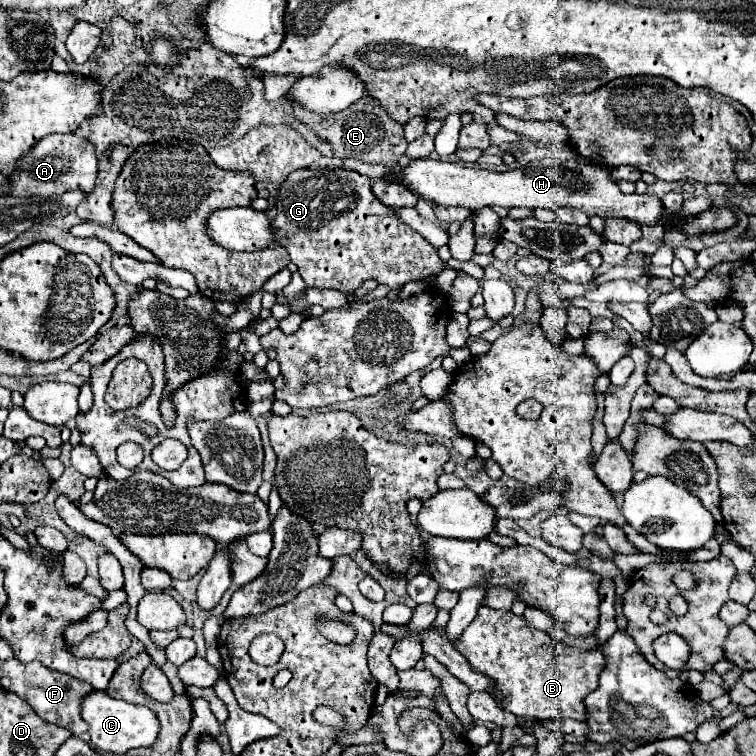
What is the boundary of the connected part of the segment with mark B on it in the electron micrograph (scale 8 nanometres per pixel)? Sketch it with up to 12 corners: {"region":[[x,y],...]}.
{"region":[[481,606],[455,648],[515,716],[585,720],[605,668]]}

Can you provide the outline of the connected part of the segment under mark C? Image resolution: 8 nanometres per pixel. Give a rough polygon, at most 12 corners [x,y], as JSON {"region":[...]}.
{"region":[[107,692],[85,696],[91,744],[125,754],[153,744],[157,716]]}

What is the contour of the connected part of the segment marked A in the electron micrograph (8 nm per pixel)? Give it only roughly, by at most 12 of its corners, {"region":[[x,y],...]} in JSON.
{"region":[[53,134],[23,154],[13,196],[83,190],[97,178],[95,146]]}

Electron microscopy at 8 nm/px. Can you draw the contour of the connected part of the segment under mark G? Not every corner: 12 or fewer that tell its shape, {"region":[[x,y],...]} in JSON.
{"region":[[301,168],[271,226],[307,288],[447,268],[369,176]]}

